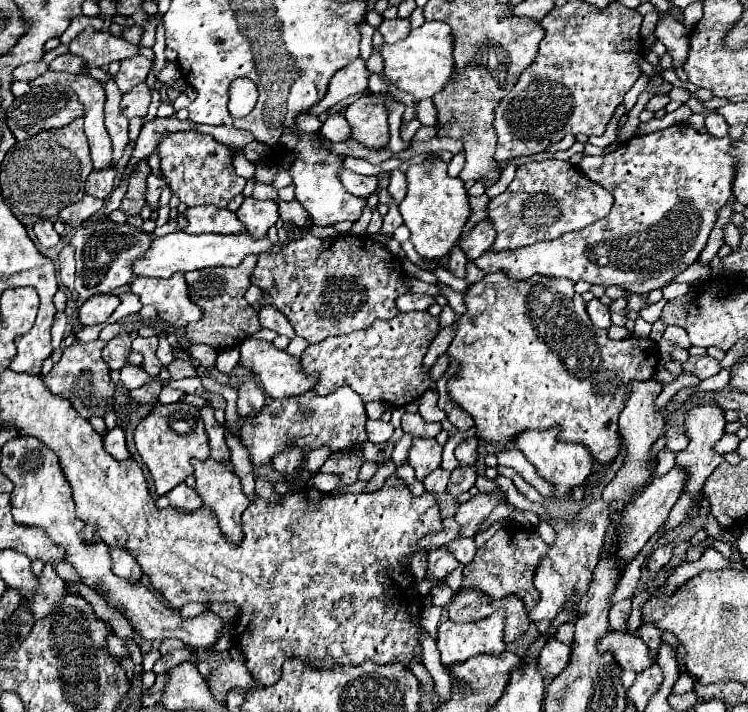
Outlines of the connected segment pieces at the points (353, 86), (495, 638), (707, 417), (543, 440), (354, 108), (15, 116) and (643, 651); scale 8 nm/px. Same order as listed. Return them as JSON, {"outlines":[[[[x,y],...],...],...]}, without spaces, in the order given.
{"outlines":[[[[356,58],[352,64],[344,66],[340,72],[336,72],[330,80],[328,86],[328,94],[324,96],[322,102],[318,102],[310,114],[320,116],[324,110],[332,108],[336,102],[354,96],[358,92],[364,92],[368,88],[368,78],[370,78],[370,70],[366,68],[366,60]]],[[[504,610],[470,624],[456,624],[452,620],[438,626],[436,644],[444,666],[466,662],[476,654],[504,652]]],[[[696,404],[694,408],[690,408],[690,410],[686,412],[686,422],[684,422],[684,426],[686,426],[686,434],[690,436],[690,444],[688,444],[686,450],[682,450],[682,452],[676,454],[676,466],[686,472],[684,492],[688,492],[688,494],[692,494],[694,498],[698,498],[698,500],[694,500],[692,508],[686,512],[686,518],[696,518],[696,516],[698,516],[698,508],[700,508],[700,502],[702,502],[702,500],[700,500],[700,498],[702,498],[702,486],[704,486],[706,478],[714,472],[714,468],[716,468],[720,462],[724,462],[724,458],[714,452],[714,444],[716,444],[716,442],[722,438],[722,434],[724,434],[724,424],[726,424],[726,420],[724,420],[724,410],[722,410],[720,406],[714,406],[714,404]]],[[[550,428],[546,432],[538,432],[538,430],[528,430],[528,432],[522,432],[518,434],[514,446],[526,456],[526,460],[536,468],[536,474],[542,476],[548,484],[552,484],[554,488],[554,494],[552,498],[562,504],[570,492],[576,488],[576,486],[584,486],[586,478],[590,476],[592,472],[592,456],[588,452],[588,448],[580,446],[580,444],[570,444],[570,442],[560,442],[556,438],[558,430],[556,428]]],[[[368,94],[348,106],[348,124],[352,138],[372,150],[382,150],[388,144],[388,94]]],[[[54,84],[54,86],[30,88],[28,94],[14,98],[12,106],[6,110],[6,122],[8,122],[8,128],[12,130],[12,134],[16,136],[16,140],[26,140],[26,138],[34,136],[36,132],[44,132],[48,128],[62,128],[82,114],[84,114],[84,108],[78,102],[76,92],[68,86]]],[[[608,632],[608,636],[600,638],[598,648],[600,652],[610,652],[622,670],[642,672],[644,668],[652,666],[652,658],[640,636],[626,632]]]]}

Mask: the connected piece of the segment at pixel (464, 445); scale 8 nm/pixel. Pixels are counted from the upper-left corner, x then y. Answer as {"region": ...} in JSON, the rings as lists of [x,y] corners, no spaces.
{"region":[[[472,436],[472,438],[466,438],[464,442],[460,442],[456,446],[456,458],[462,466],[466,464],[476,464],[476,458],[478,458],[478,438]]]}

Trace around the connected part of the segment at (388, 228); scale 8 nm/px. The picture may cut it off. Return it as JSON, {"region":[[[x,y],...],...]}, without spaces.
{"region":[[[388,202],[388,214],[384,216],[384,224],[382,224],[382,232],[384,234],[392,234],[394,230],[396,230],[396,226],[400,226],[402,224],[402,216],[400,216],[400,212],[398,212],[398,204],[396,202]]]}

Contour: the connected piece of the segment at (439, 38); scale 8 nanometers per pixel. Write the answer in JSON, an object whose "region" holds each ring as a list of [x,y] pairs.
{"region":[[[436,20],[436,22],[424,22],[420,28],[410,30],[410,34],[408,34],[404,40],[396,42],[396,44],[382,44],[380,54],[382,54],[382,58],[384,58],[384,74],[386,74],[402,92],[412,94],[416,100],[424,100],[424,98],[432,98],[436,92],[442,92],[444,86],[454,80],[456,68],[454,68],[452,50],[454,50],[454,40],[452,40],[450,26]]]}

